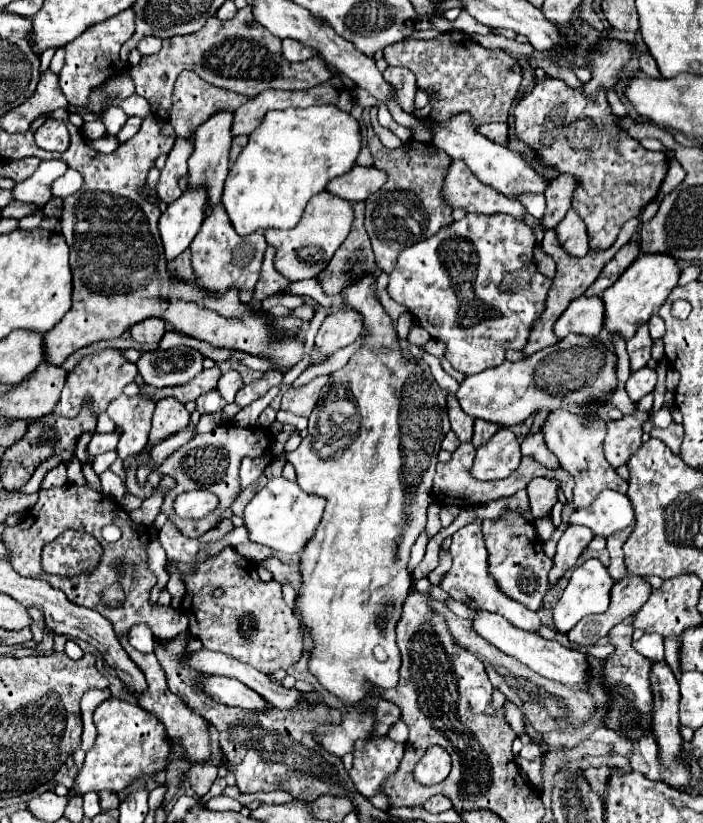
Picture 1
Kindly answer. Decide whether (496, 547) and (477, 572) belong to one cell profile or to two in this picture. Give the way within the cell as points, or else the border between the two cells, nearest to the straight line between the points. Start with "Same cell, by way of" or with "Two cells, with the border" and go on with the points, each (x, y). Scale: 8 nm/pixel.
Two cells, with the border (482, 522), (482, 534), (488, 553), (488, 574), (491, 575), (492, 580), (496, 583), (501, 593), (504, 593), (509, 599), (521, 605)

